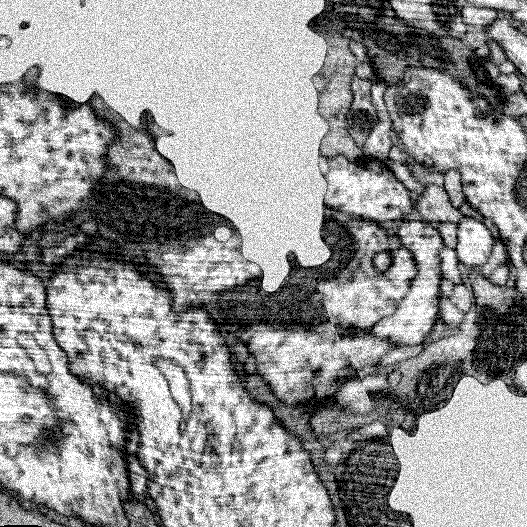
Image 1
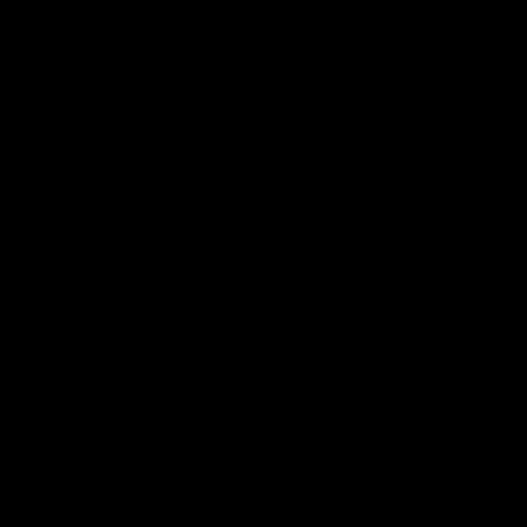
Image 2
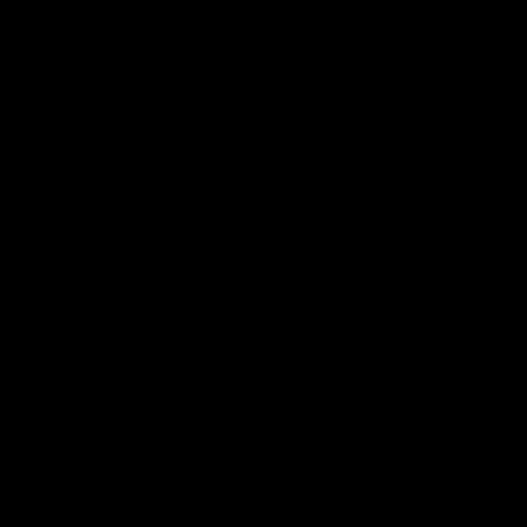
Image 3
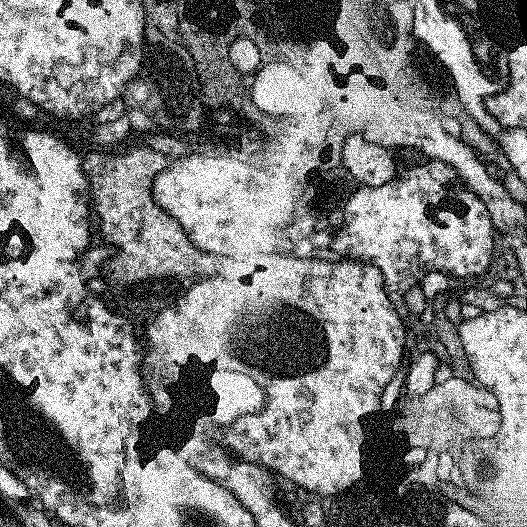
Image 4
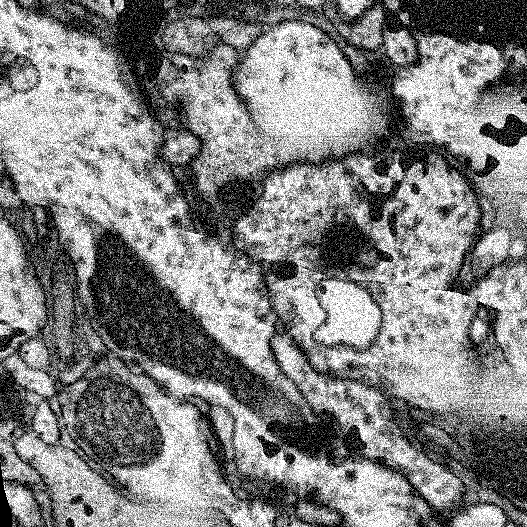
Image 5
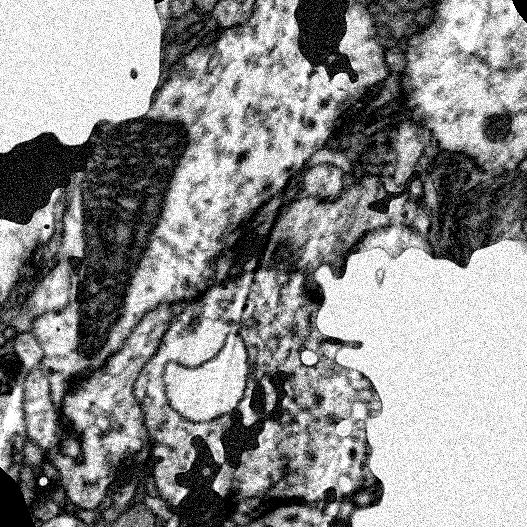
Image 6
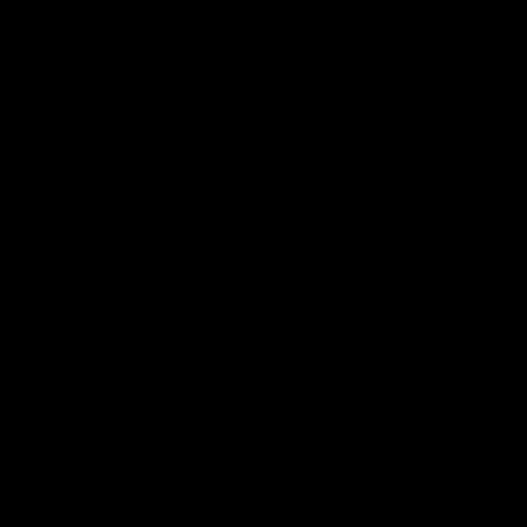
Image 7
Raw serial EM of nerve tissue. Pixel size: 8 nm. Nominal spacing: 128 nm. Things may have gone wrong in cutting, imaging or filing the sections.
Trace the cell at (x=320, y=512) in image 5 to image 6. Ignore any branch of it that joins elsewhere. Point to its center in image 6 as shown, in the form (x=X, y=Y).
(x=31, y=453)

